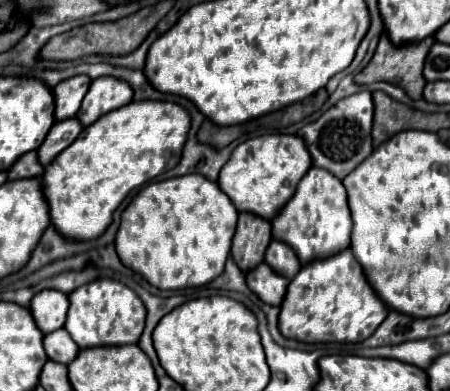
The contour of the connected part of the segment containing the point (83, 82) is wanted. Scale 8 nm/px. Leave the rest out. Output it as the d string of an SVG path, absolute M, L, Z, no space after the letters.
M75 75L75 77L69 77L53 87L55 119L57 121L77 115L81 101L89 89L89 83L91 83L91 79L87 75Z

